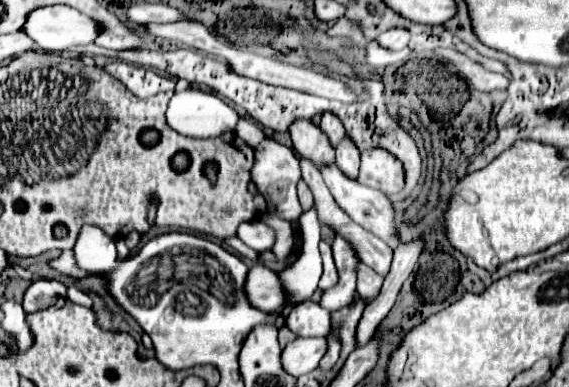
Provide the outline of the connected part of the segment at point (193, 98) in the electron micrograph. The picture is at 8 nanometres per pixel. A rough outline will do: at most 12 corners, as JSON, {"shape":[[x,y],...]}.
{"shape":[[177,92],[167,124],[189,138],[231,132],[239,114],[211,92]]}

